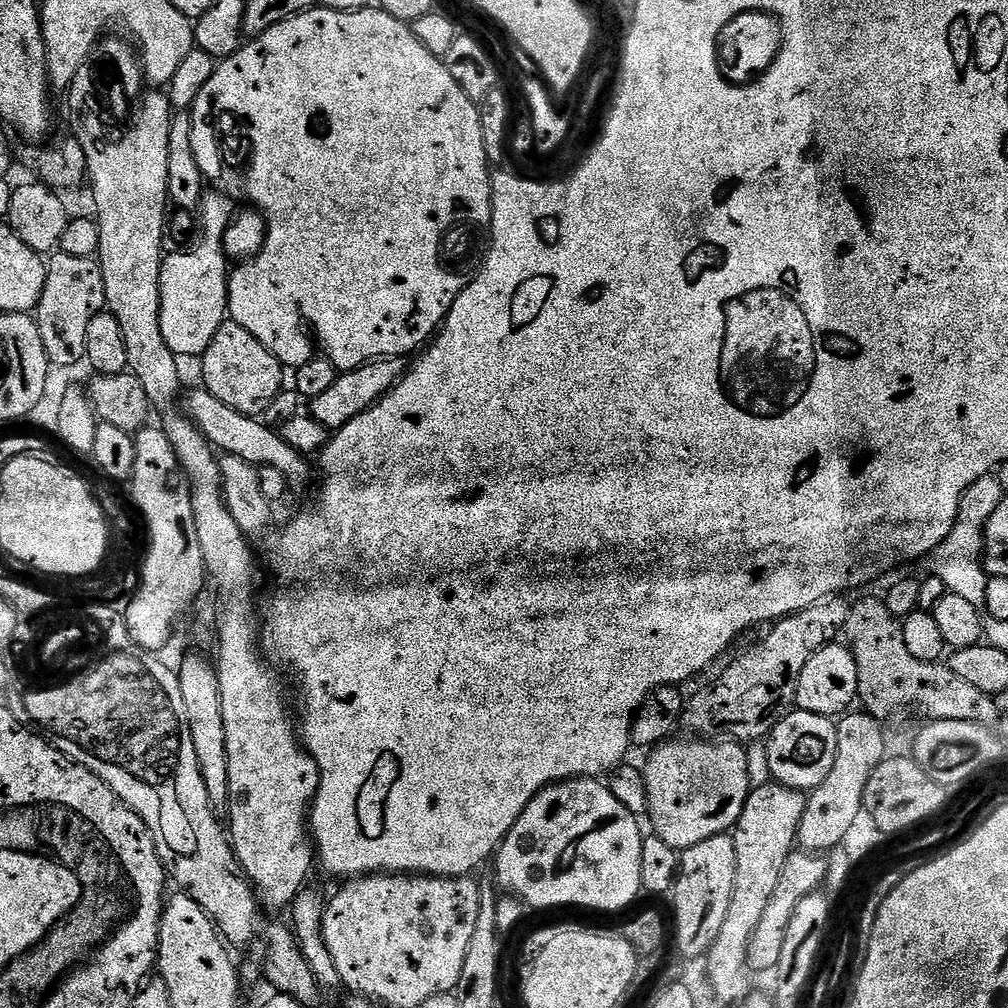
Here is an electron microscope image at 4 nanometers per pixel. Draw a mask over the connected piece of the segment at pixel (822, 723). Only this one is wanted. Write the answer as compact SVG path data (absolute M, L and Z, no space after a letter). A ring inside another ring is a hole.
M799 710L789 711L772 725L766 737L768 744L768 772L775 783L787 788L797 788L805 794L826 782L826 774L834 770L834 758L838 750L836 720L822 714L810 714Z

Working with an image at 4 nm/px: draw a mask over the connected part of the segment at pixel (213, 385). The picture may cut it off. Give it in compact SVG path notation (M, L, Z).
M230 318L225 319L222 326L218 326L218 334L214 334L214 342L210 342L210 346L204 351L202 363L203 387L214 394L218 402L226 402L226 406L247 416L263 417L266 406L274 402L274 398L286 384L284 365L278 362L278 358L274 358L274 354L270 354L270 350L266 350L266 346L262 346L262 342L258 342L258 338L254 338L254 334L250 334L250 330L238 326L238 322Z

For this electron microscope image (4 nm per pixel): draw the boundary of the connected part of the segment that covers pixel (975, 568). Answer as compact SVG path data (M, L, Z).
M989 474L978 478L978 482L974 482L974 486L966 490L966 494L962 494L958 518L950 534L946 534L944 541L933 549L927 561L927 571L942 578L949 592L958 594L958 598L963 598L964 601L970 602L970 606L981 610L986 606L986 586L990 579L984 571L984 528L988 524L990 514L994 514L1005 494L1006 490L1000 484L999 475Z

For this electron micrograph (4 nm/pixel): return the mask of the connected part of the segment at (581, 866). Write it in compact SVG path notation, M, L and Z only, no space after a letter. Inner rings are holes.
M596 778L560 780L543 788L530 806L522 810L518 822L514 822L494 856L494 880L505 893L519 896L529 909L577 904L580 908L616 912L635 902L636 895L642 892L642 842L645 833L640 832L638 816L614 798L607 783L600 783L604 782Z

